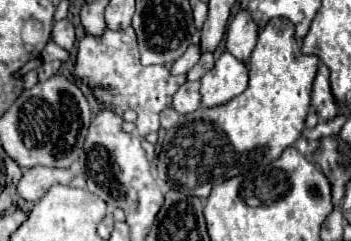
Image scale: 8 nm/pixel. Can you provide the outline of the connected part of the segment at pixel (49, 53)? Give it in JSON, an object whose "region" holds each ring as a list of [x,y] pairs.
{"region":[[[49,42],[43,52],[41,52],[41,60],[43,62],[51,62],[51,60],[61,60],[61,62],[67,62],[69,60],[69,52],[65,48],[59,48],[55,42]]]}

